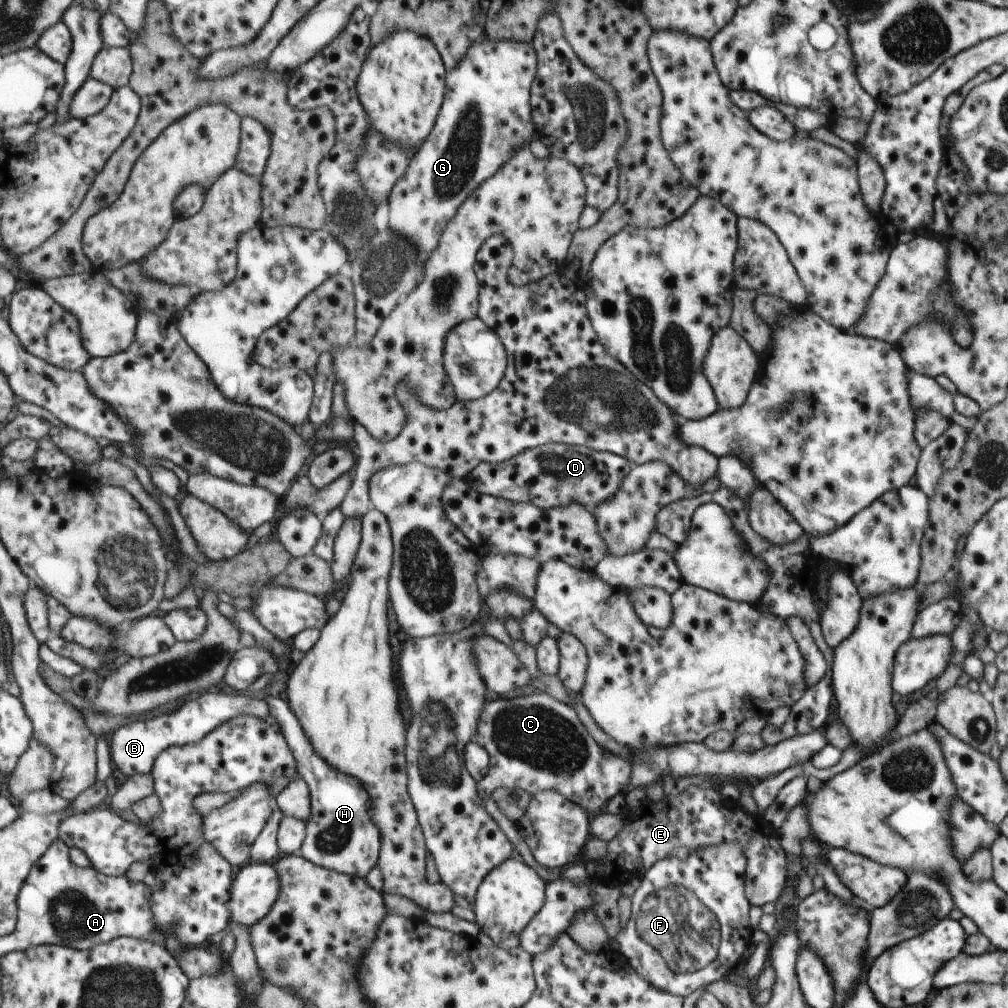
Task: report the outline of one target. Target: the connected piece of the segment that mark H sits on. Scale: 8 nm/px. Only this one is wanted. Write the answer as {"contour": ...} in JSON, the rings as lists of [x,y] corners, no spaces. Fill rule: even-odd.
{"contour":[[[267,693],[262,695],[271,705],[271,716],[280,722],[284,736],[288,736],[288,742],[299,760],[300,776],[311,785],[313,815],[308,825],[308,838],[304,842],[302,854],[314,864],[366,879],[368,872],[377,866],[379,850],[382,847],[378,828],[370,818],[368,792],[354,776],[338,772],[338,768],[328,764],[328,761],[316,752],[290,702],[269,697]]]}

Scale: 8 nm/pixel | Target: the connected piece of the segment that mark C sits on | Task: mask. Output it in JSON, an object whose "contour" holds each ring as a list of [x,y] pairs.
{"contour":[[[542,691],[510,699],[490,699],[484,704],[474,741],[483,746],[489,754],[488,772],[478,781],[480,798],[484,801],[499,788],[522,788],[531,797],[536,792],[556,790],[574,804],[582,806],[588,816],[592,816],[602,808],[606,800],[622,793],[632,774],[631,760],[610,751],[604,752],[602,756],[602,748],[592,740],[592,736],[588,736],[584,724],[576,718],[572,707]]]}

